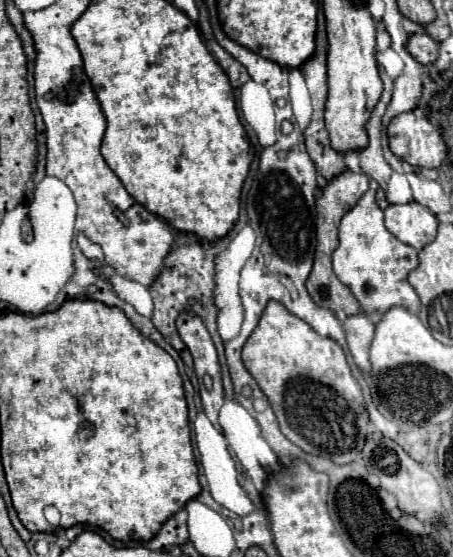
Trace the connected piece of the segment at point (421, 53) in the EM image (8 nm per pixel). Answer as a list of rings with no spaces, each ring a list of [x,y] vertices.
[[[427,33],[409,35],[409,39],[405,41],[405,49],[421,65],[429,65],[429,63],[433,63],[437,59],[437,53],[435,53],[437,43]]]

